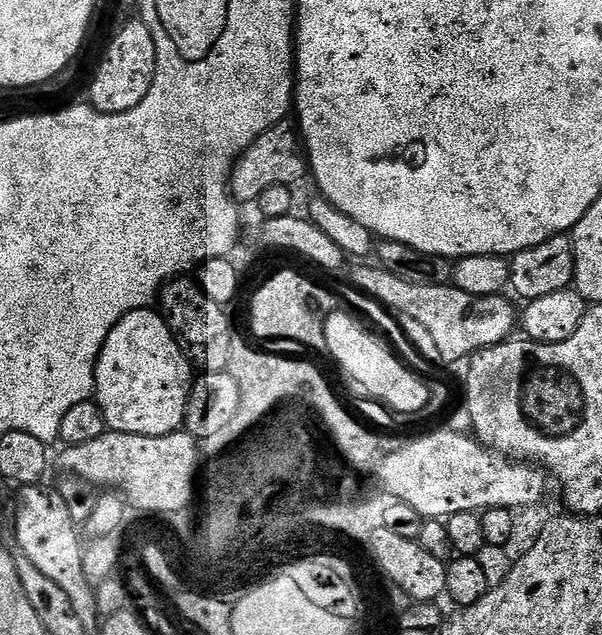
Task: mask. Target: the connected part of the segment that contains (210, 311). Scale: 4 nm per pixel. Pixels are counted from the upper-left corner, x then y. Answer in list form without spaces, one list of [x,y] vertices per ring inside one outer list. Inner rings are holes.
[[[177,278],[164,285],[158,296],[158,308],[184,355],[201,373],[225,371],[230,362],[230,346],[234,339],[232,324],[223,307],[206,298],[199,283],[192,278]]]

